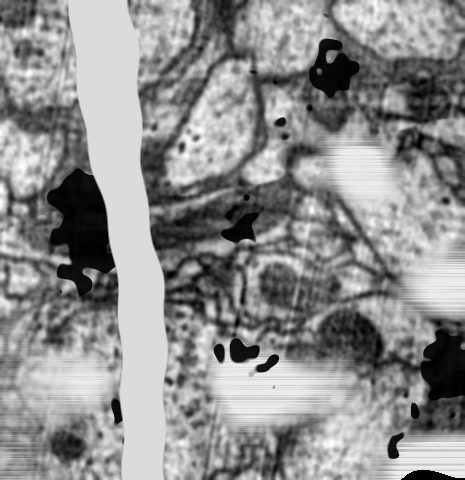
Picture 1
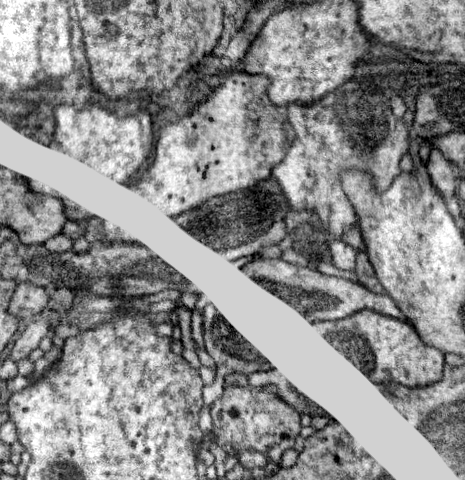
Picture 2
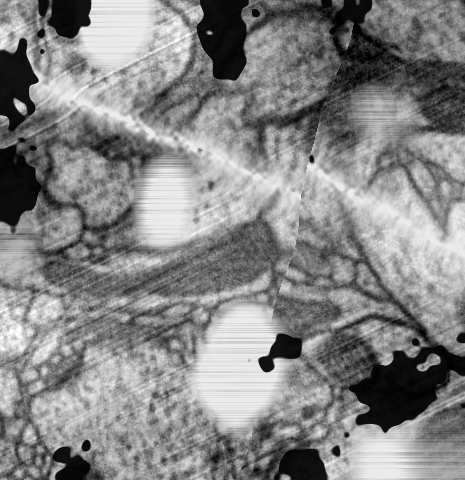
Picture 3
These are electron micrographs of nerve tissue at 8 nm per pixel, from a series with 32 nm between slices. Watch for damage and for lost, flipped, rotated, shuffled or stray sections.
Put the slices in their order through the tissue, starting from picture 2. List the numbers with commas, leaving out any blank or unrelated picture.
2, 3, 1

